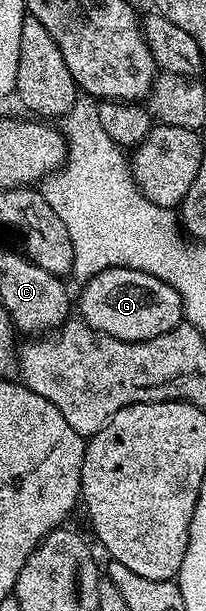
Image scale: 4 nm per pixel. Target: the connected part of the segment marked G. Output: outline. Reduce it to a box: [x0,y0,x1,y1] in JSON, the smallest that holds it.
[79,270,184,342]

